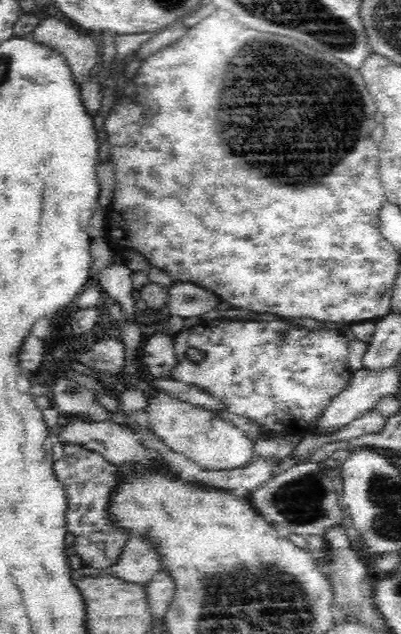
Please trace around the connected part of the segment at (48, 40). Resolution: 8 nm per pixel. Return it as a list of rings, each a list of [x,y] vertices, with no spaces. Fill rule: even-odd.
[[[45,17],[33,29],[33,39],[41,39],[46,45],[64,53],[76,81],[87,81],[97,64],[99,45],[83,29],[75,29],[59,17]]]

